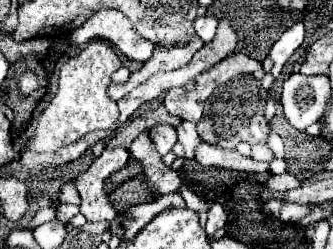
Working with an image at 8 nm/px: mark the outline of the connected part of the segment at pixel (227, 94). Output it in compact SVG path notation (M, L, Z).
M239 75L231 79L229 83L217 87L213 91L211 99L205 103L205 111L201 121L197 123L197 133L205 143L219 145L223 149L235 149L237 143L265 143L267 141L267 121L263 117L265 111L265 97L267 91L261 87L261 81L257 81L253 75Z

